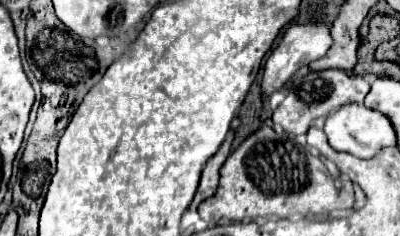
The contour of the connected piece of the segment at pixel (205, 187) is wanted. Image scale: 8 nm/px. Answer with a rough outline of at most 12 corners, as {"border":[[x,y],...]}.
{"border":[[235,118],[221,148],[205,164],[191,210],[217,190],[219,168],[229,156],[239,120]]}

